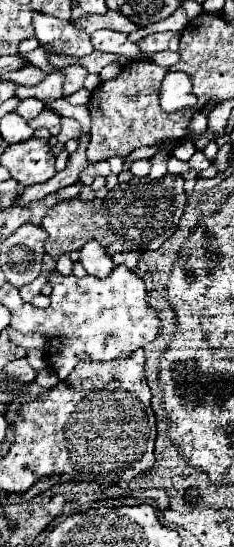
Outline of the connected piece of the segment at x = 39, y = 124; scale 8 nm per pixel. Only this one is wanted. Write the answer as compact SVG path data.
M43 108L43 112L41 112L39 116L35 116L33 120L29 120L29 126L31 126L33 130L37 130L37 128L47 128L51 136L57 136L59 130L61 130L59 120L61 120L61 118L59 118L53 110Z

